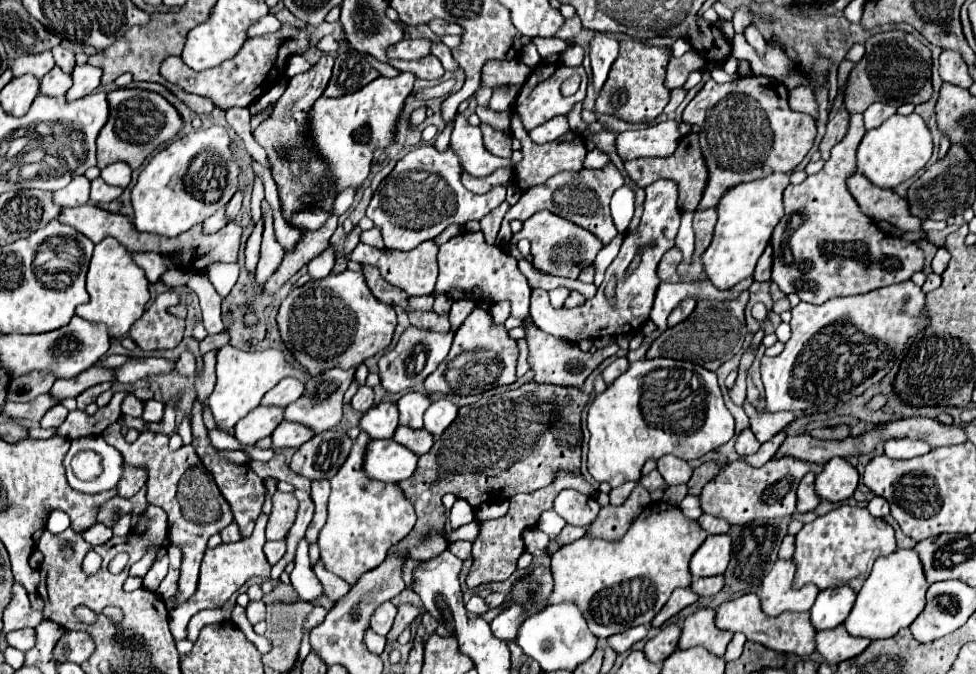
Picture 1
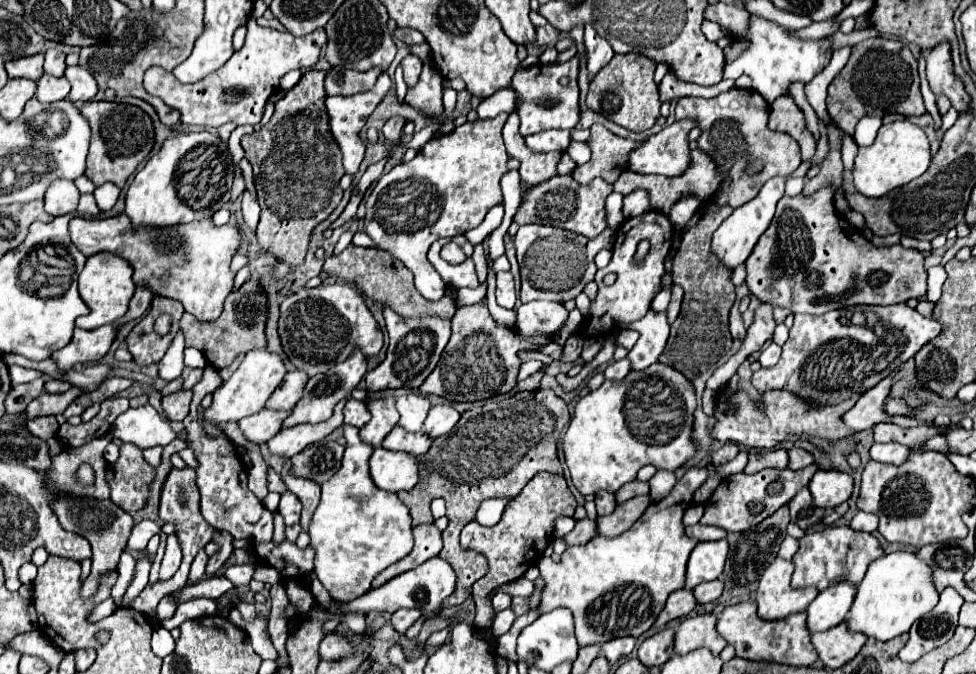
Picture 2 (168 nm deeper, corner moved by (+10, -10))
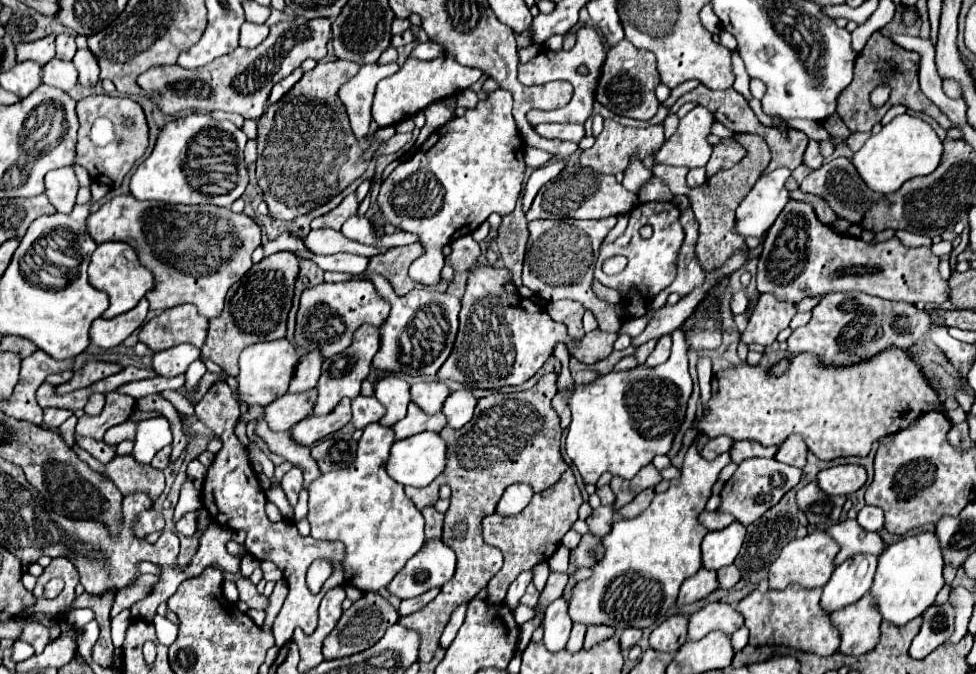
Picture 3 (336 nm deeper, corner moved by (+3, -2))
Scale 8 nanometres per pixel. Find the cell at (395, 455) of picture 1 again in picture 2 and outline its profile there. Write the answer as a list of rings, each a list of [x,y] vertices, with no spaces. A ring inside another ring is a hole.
[[[377,448],[369,464],[373,482],[383,490],[413,490],[419,480],[419,460],[417,456],[407,452],[391,452],[385,448]]]

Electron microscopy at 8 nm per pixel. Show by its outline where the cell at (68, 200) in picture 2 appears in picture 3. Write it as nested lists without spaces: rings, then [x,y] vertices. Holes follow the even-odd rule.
[[[70,166],[46,174],[46,196],[58,212],[68,214],[76,204],[76,194],[78,194],[78,180]]]

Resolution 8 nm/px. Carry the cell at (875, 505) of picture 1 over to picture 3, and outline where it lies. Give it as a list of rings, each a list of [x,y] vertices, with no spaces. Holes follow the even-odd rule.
[[[864,506],[860,512],[858,512],[858,524],[864,528],[864,530],[870,530],[870,532],[876,532],[884,526],[884,514],[880,508],[876,506]]]

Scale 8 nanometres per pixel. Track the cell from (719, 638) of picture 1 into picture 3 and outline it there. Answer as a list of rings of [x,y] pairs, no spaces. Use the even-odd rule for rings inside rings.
[[[714,602],[690,616],[688,638],[700,640],[712,630],[720,630],[726,636],[732,636],[734,630],[738,630],[742,624],[744,624],[744,618],[730,604]]]

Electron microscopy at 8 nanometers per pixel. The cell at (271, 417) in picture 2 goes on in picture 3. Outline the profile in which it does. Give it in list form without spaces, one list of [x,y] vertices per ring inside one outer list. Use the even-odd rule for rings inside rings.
[[[316,390],[302,394],[284,394],[264,408],[264,420],[268,422],[270,430],[290,430],[296,422],[310,414],[314,402]]]

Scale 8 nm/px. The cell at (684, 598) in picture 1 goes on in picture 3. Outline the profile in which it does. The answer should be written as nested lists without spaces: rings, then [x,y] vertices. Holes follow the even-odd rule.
[[[700,568],[692,578],[682,582],[676,606],[686,606],[686,604],[692,604],[692,602],[698,602],[698,600],[706,598],[710,592],[714,592],[716,588],[718,588],[716,572]]]

